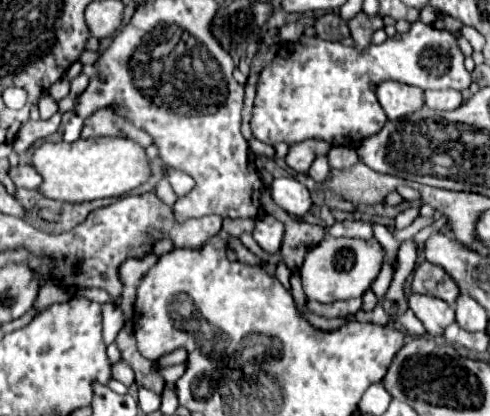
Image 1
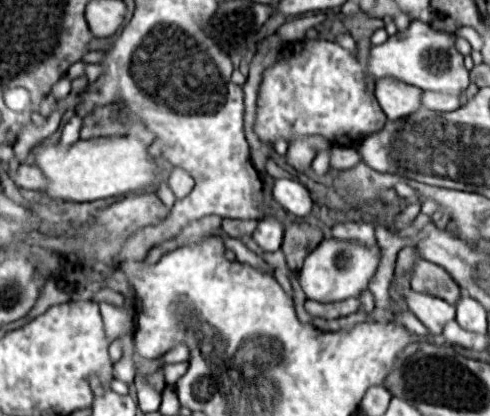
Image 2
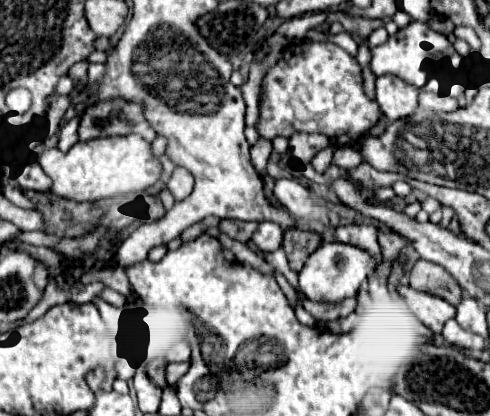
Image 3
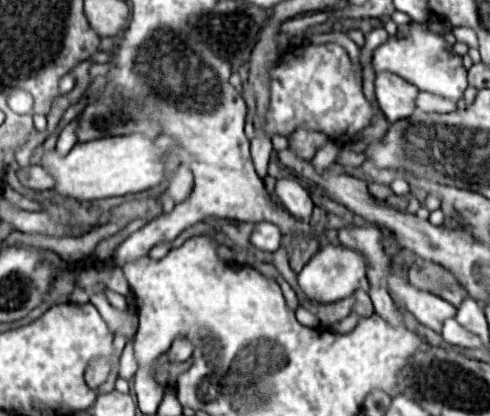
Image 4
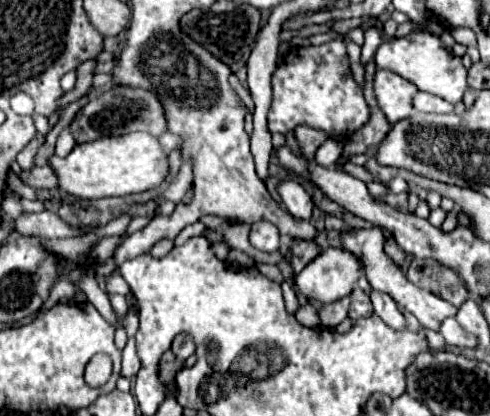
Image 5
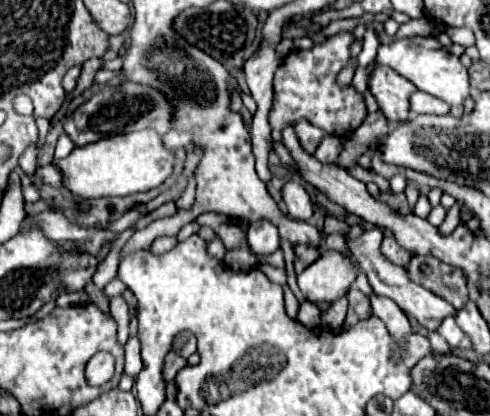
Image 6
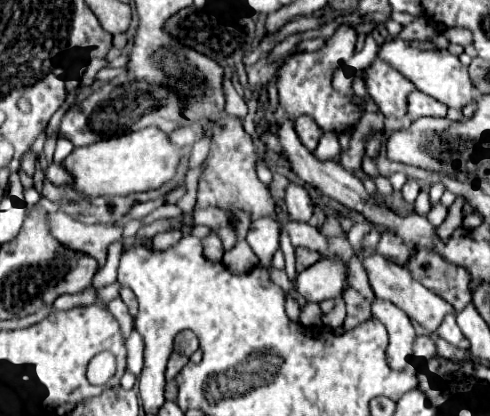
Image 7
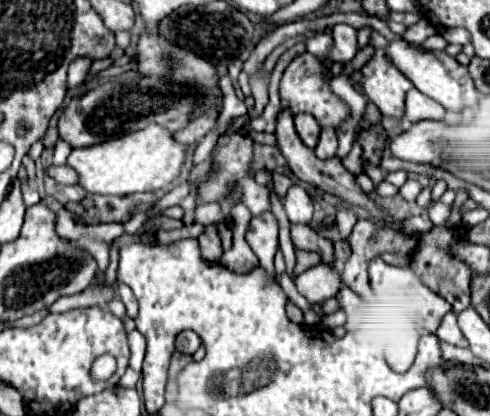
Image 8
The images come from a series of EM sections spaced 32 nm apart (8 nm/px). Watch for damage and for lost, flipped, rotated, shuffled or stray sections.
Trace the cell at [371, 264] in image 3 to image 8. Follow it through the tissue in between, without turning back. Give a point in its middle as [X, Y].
[322, 283]

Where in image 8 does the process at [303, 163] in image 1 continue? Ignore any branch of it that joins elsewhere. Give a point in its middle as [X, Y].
[309, 130]

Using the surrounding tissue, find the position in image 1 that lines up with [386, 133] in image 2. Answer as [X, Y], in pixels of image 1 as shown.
[386, 133]

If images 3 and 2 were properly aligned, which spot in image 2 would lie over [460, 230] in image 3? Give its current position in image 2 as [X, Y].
[460, 230]

